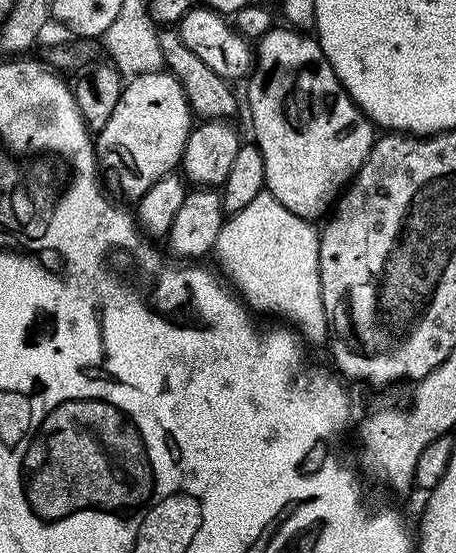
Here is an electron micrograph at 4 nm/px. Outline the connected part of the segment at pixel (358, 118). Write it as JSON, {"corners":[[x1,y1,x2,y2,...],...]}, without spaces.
{"corners":[[275,26,270,32,263,33,254,49,253,71,245,80,249,110,252,111,249,124,252,129,255,128,253,140,263,155,266,191,271,192,277,202,284,204,293,214,314,218,332,207,341,189,371,153,373,125,362,112,358,112,351,116,353,126,349,126,351,120,337,120,345,122,347,132,341,132,343,128,339,126,343,124,337,124,337,128,335,124,333,128,327,128,327,124,323,124,323,128,313,124,311,128,299,118,301,114,295,114,291,90,297,90,295,84,303,86,299,80,295,82,295,78,299,78,299,66,305,68,311,64,321,46,318,39,302,31,282,27]]}

